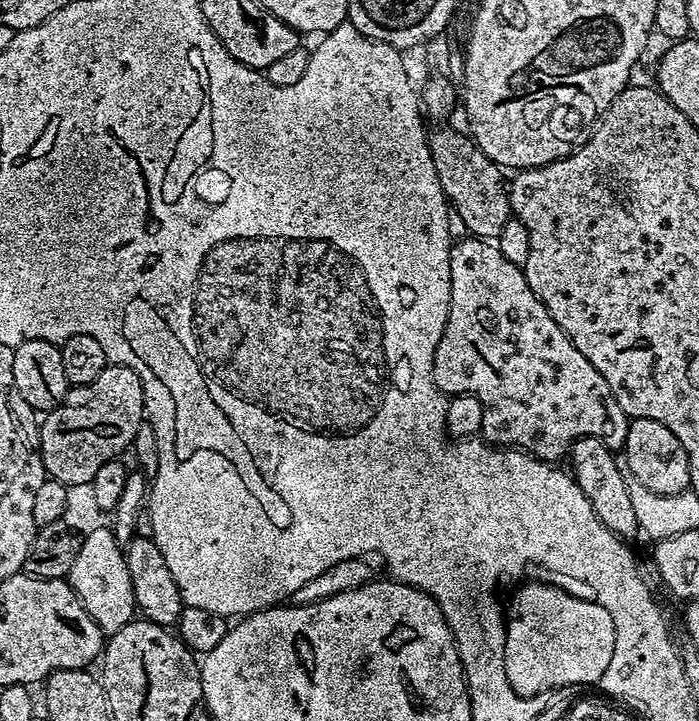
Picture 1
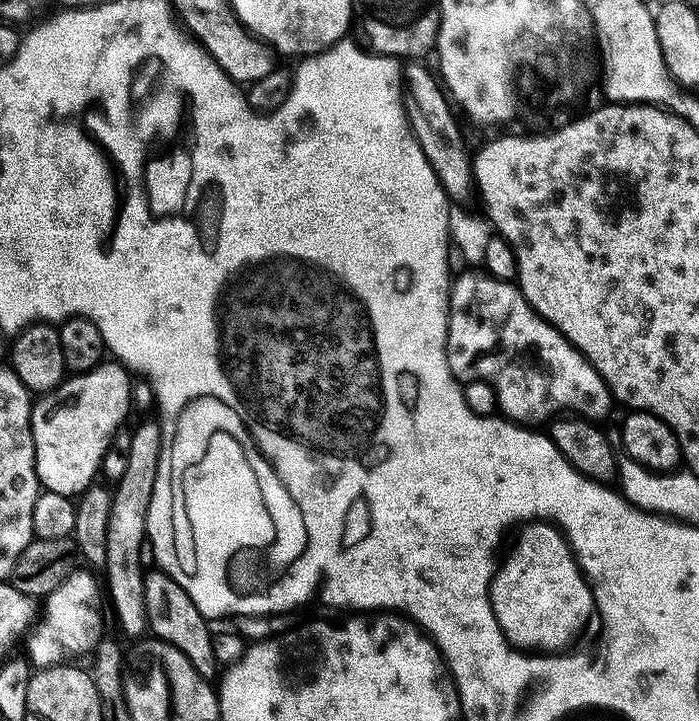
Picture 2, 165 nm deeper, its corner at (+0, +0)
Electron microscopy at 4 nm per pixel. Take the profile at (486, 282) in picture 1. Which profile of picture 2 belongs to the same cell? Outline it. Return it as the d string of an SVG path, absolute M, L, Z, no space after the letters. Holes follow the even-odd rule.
M476 270L457 275L450 288L448 361L450 370L461 382L487 380L496 392L499 411L509 420L544 422L565 410L589 418L600 418L596 416L604 416L614 408L608 384L600 377L598 370L594 370L592 363L553 324L542 319L529 306L519 287L506 280L495 280Z

